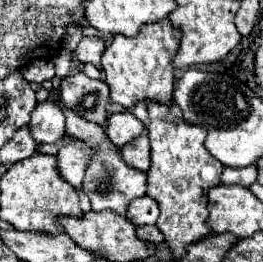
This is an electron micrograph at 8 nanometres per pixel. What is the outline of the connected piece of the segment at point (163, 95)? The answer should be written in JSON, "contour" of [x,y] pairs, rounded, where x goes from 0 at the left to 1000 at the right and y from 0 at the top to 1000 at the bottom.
{"contour":[[[616,73],[593,88],[540,95],[525,134],[433,134],[426,164],[403,179],[388,210],[388,263],[403,279],[403,317],[418,332],[418,385],[471,401],[494,416],[532,378],[586,378],[608,393],[654,393],[662,347],[662,248],[654,218],[677,187],[684,111],[646,88],[646,73]]]}

